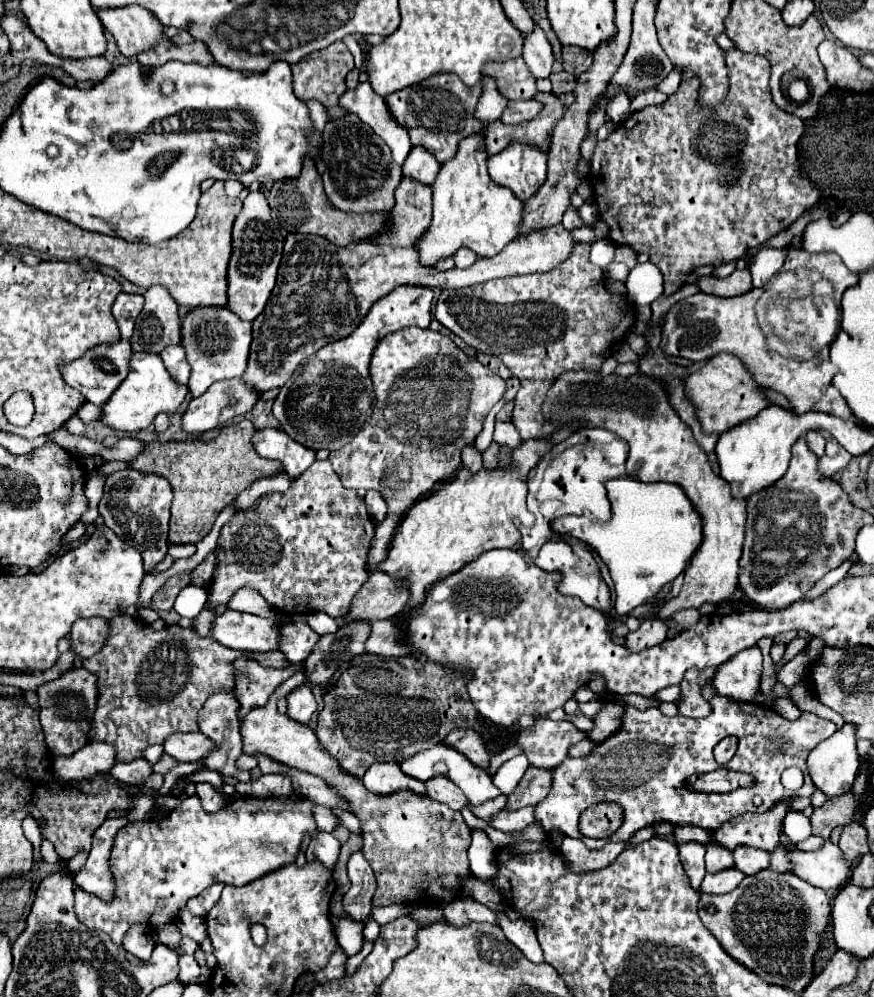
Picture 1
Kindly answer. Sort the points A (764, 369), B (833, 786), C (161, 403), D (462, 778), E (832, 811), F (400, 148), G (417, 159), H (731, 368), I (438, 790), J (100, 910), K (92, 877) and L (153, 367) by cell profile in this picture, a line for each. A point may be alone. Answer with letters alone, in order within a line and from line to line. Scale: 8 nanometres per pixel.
A
B
C L
D
E
F
G
H
I
J
K

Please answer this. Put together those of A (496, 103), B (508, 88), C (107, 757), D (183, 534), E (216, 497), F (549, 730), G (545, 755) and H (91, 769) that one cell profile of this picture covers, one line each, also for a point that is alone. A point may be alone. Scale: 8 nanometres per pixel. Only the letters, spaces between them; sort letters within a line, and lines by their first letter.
A
B
C H
D E
F G

